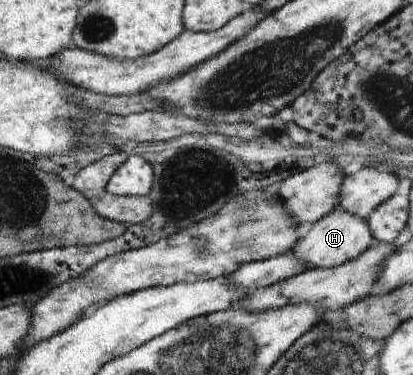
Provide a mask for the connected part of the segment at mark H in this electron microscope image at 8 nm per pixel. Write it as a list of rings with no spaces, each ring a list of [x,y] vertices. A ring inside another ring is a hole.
[[[338,207],[312,224],[312,228],[306,232],[306,236],[298,238],[292,251],[294,256],[298,260],[302,260],[309,268],[334,268],[348,260],[358,258],[374,243],[367,220]]]

